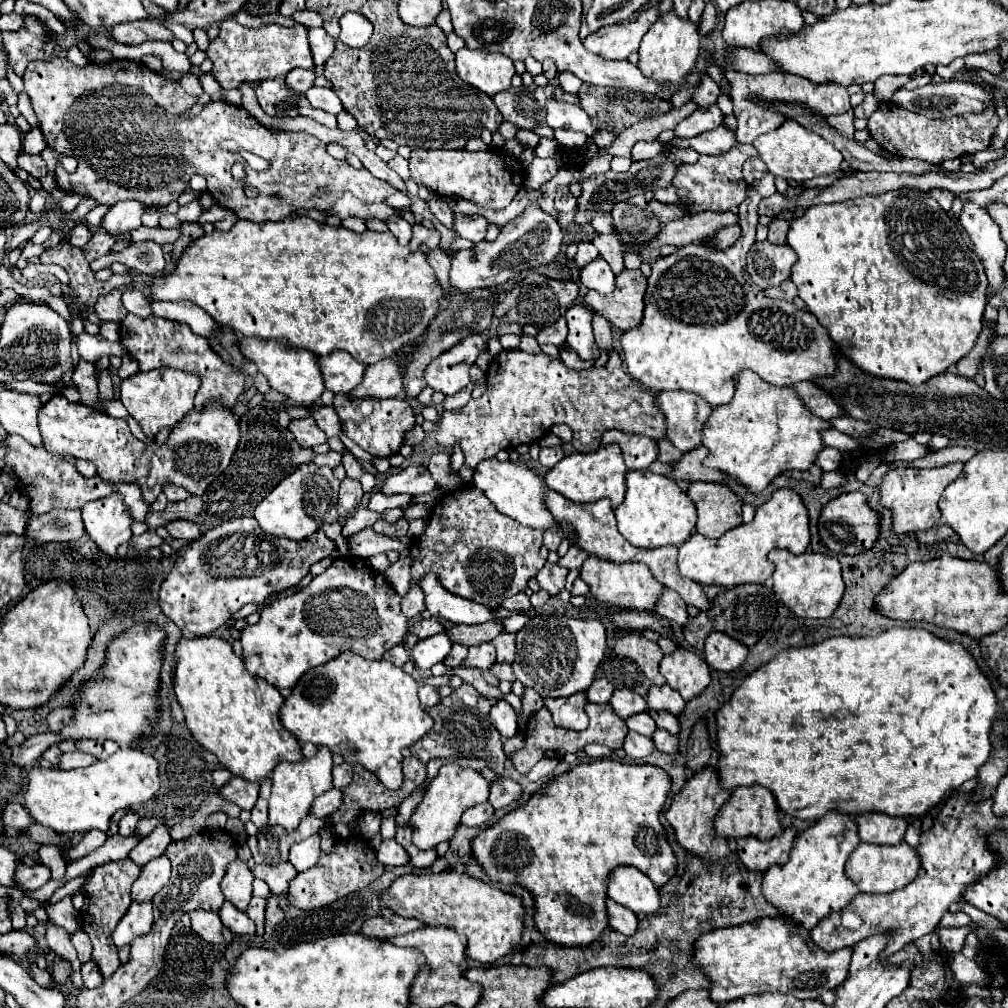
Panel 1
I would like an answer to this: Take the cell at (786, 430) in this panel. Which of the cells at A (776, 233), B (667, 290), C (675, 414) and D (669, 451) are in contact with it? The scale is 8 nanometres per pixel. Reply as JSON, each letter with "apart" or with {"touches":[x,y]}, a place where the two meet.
{"A":"apart","B":{"touches":[759,376]},"C":{"touches":[704,425]},"D":"apart"}

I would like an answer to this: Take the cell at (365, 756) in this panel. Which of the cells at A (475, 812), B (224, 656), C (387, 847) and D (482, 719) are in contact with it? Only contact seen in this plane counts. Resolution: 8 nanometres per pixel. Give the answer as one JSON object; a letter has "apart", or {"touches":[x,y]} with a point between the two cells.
{"A":"apart","B":{"touches":[282,724]},"C":"apart","D":{"touches":[432,722]}}

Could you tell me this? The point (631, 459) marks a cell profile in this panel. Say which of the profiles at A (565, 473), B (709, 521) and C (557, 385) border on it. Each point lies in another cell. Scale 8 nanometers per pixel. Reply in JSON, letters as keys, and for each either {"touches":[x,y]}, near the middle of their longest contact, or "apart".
{"A":{"touches":[621,452]},"B":"apart","C":{"touches":[627,432]}}

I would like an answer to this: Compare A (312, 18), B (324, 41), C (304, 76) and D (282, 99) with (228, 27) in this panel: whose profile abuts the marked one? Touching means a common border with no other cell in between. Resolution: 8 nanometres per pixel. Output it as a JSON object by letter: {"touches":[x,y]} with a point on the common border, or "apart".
{"A":{"touches":[302,24]},"B":{"touches":[310,48]},"C":{"touches":[300,67]},"D":{"touches":[269,78]}}

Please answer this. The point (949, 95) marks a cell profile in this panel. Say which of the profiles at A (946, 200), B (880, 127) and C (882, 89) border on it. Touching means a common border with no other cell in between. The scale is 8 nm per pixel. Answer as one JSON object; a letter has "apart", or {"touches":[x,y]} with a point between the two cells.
{"A":"apart","B":{"touches":[941,117]},"C":{"touches":[895,91]}}

